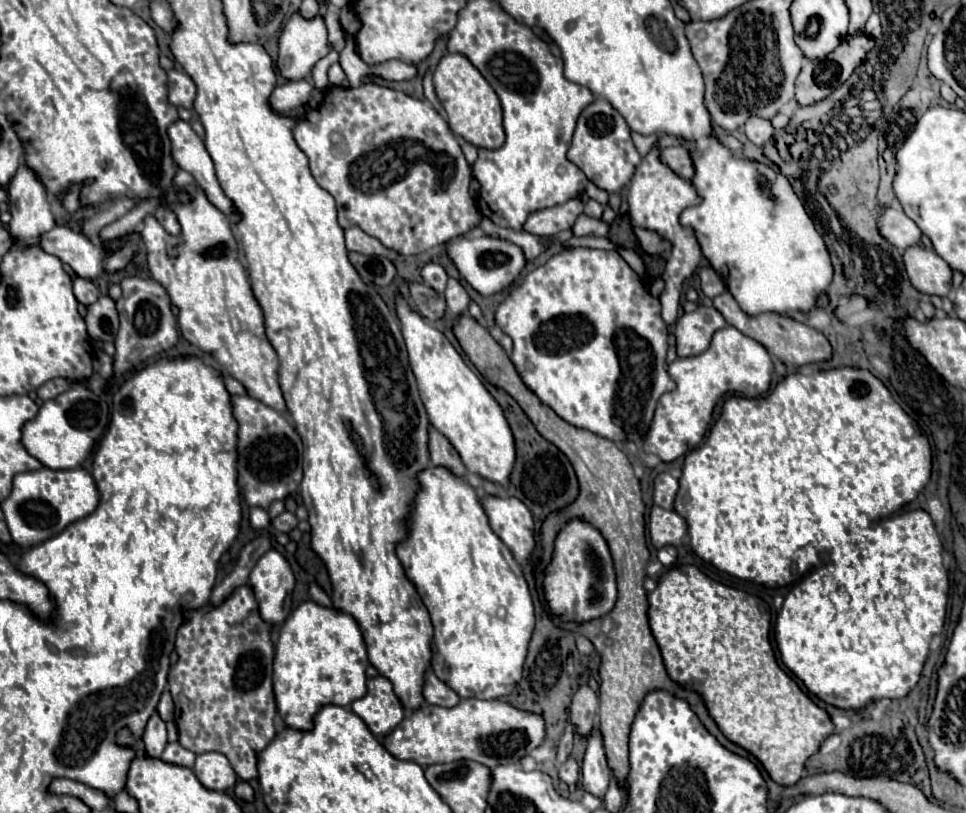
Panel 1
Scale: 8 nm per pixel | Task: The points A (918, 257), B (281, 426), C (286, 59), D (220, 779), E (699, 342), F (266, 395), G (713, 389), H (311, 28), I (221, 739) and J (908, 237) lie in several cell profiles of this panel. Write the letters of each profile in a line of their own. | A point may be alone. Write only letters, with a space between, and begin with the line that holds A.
A
B
C H
D
E
F
G
I
J

